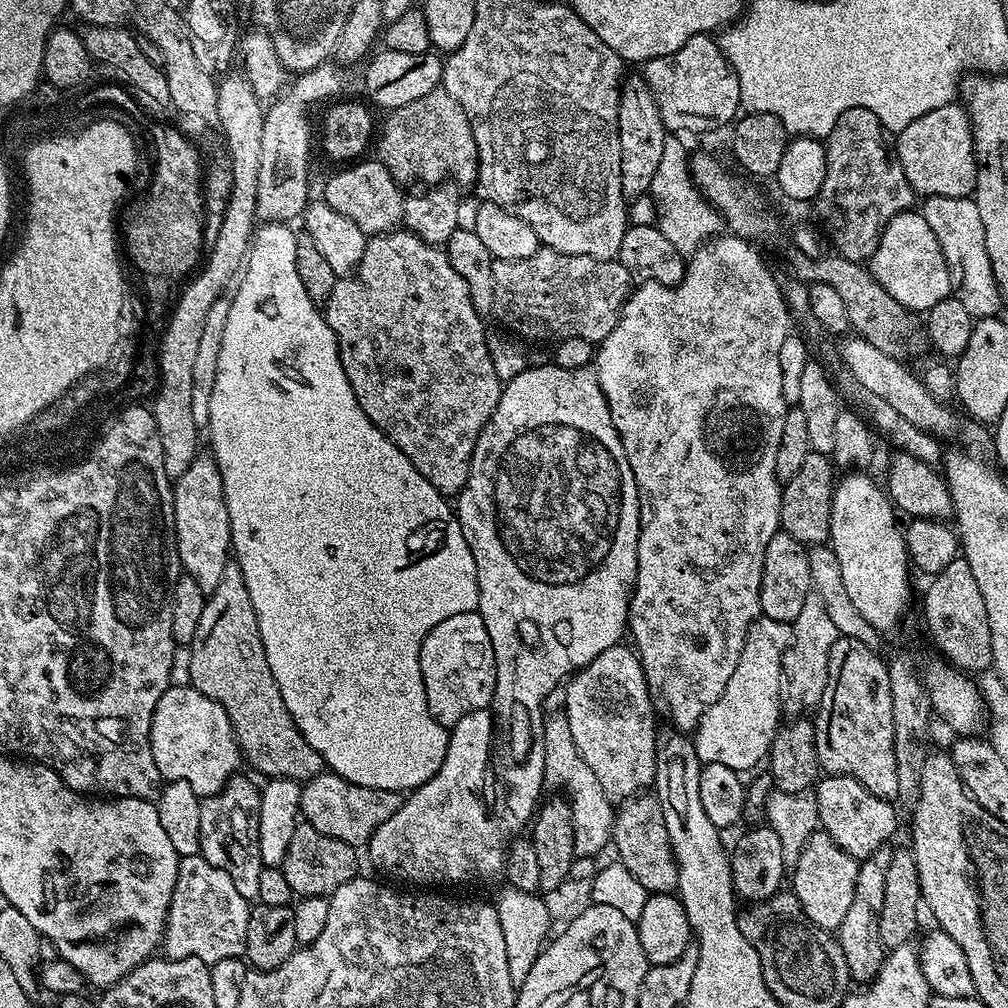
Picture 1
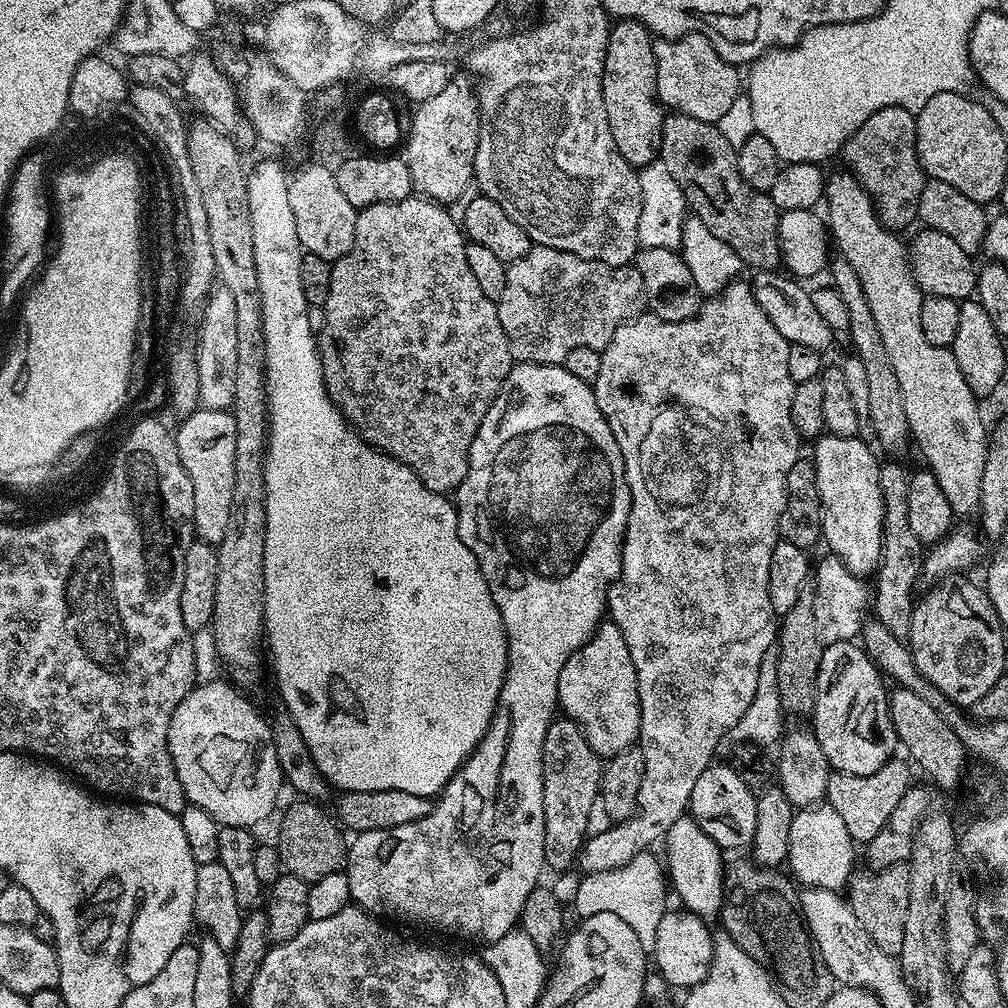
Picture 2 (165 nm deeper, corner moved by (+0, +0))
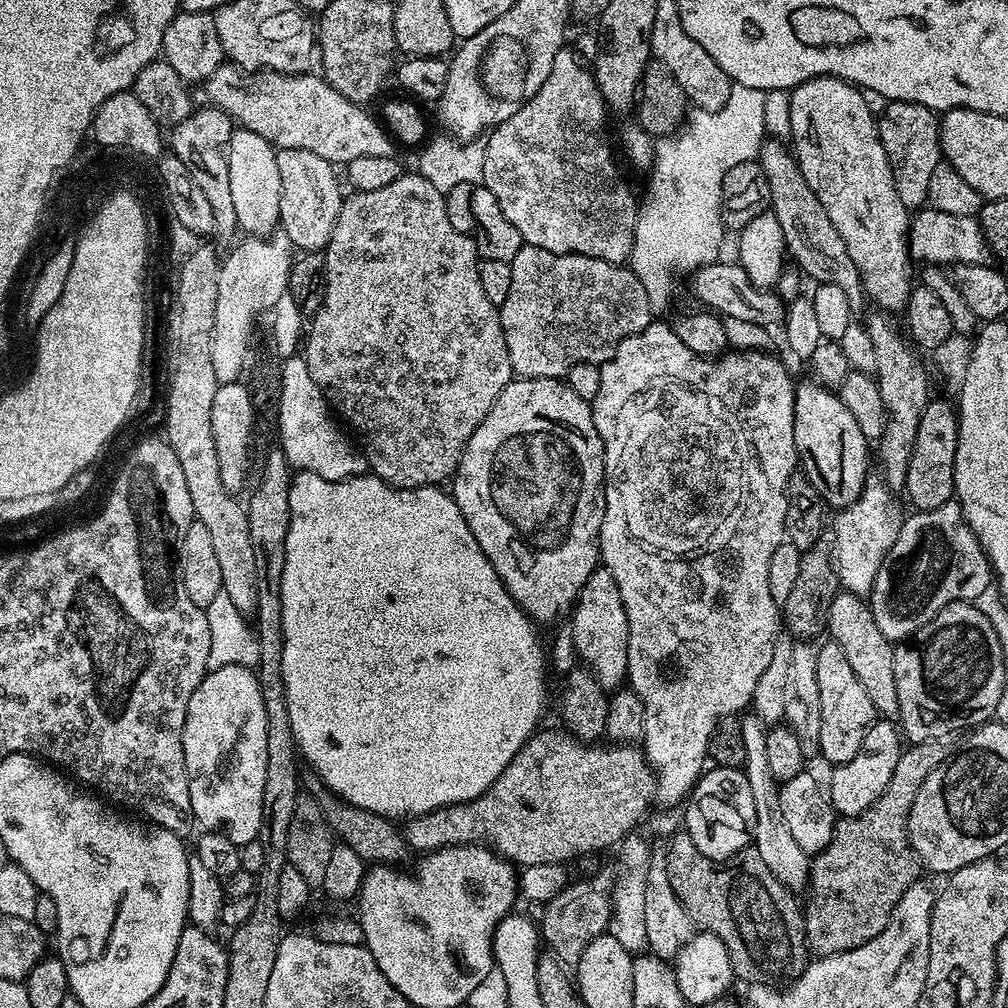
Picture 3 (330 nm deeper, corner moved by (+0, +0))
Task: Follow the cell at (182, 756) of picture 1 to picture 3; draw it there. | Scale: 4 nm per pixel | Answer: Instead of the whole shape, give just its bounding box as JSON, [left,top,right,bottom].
[182,666,266,846]

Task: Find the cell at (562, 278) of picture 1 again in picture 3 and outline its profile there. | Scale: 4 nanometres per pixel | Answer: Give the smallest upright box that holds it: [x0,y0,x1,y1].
[498,244,654,380]

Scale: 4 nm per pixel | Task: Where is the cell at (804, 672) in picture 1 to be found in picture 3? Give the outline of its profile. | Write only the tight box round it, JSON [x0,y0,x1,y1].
[830,474,902,597]

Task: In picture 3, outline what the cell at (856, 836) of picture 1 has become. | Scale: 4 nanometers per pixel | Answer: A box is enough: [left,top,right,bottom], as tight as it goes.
[826,718,902,817]

